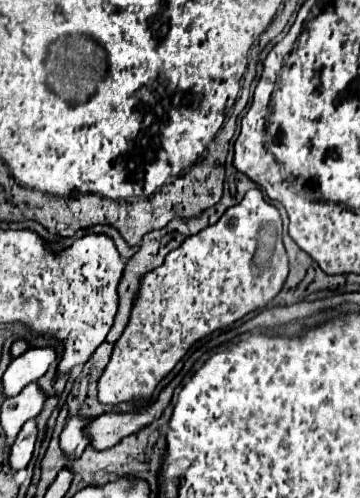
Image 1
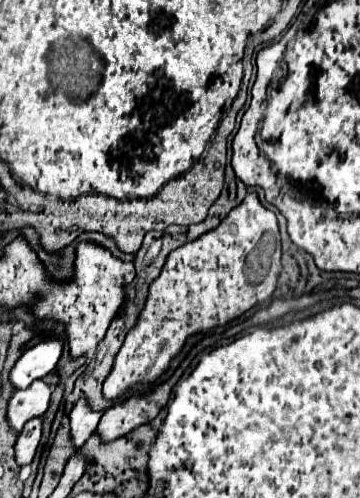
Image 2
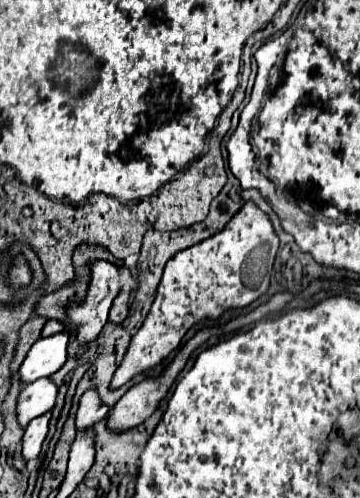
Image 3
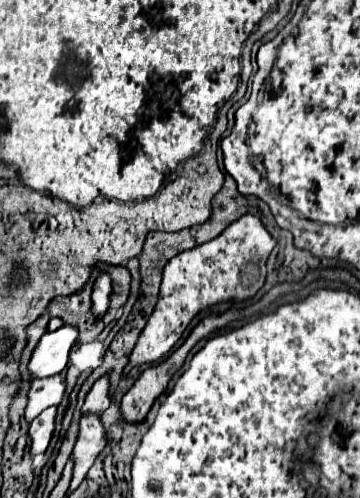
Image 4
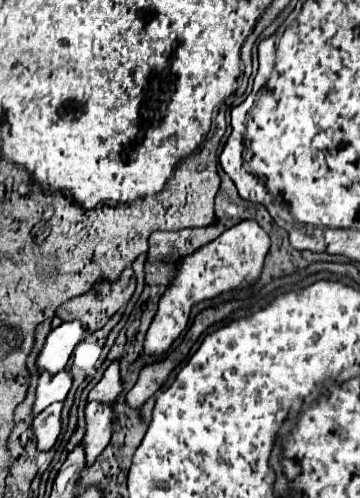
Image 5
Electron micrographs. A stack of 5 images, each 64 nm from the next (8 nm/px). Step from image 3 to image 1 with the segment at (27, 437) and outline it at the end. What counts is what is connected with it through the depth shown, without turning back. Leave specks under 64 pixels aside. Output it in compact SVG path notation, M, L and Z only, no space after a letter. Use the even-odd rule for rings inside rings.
M28 420L22 426L22 430L20 430L16 442L12 444L12 450L10 450L10 462L8 464L14 472L24 470L28 466L32 452L34 452L34 442L36 442L36 422Z

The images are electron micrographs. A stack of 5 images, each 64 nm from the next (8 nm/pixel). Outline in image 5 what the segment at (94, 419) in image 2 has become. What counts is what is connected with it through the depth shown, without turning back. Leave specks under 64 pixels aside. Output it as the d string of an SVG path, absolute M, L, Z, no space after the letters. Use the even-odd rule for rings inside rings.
M118 362L110 364L102 376L102 380L90 390L88 394L88 402L96 400L100 404L110 404L122 390L122 382L120 382L120 368Z

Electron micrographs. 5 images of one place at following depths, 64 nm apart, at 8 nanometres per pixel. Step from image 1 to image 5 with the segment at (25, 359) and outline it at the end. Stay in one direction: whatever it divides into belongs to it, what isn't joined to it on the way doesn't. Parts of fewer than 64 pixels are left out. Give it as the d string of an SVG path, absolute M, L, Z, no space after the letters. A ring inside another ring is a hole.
M78 320L64 322L54 328L44 342L42 352L36 358L36 368L40 372L60 372L66 368L66 362L74 350L74 346L82 340L84 328Z

